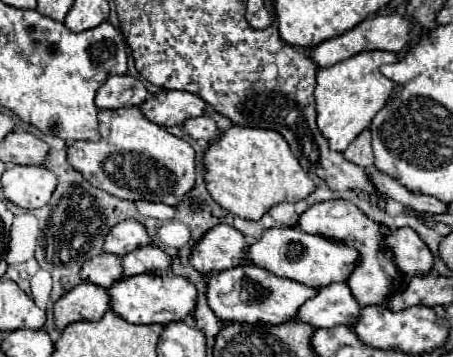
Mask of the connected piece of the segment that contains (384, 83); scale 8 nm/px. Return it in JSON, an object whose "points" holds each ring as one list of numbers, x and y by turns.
{"points":[[363,51,345,61,317,71,317,127,329,141,333,151,345,151,355,137,369,127,373,117,383,109,393,93,393,81,389,81,379,67,385,63,397,63,397,55,389,51]]}

